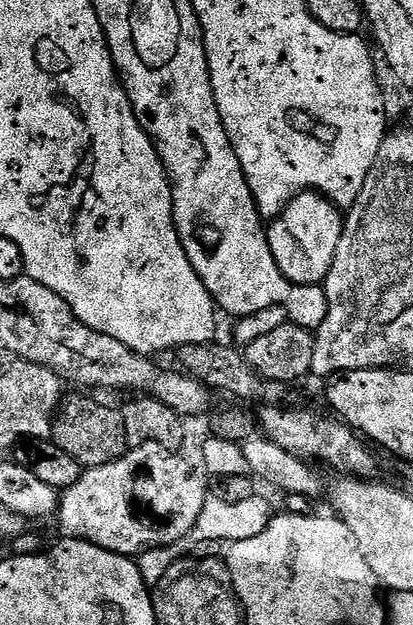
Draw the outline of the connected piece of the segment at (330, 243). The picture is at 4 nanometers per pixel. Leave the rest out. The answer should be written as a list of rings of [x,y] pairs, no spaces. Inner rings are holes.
[[[302,191],[269,224],[266,236],[284,273],[292,283],[321,284],[332,269],[336,245],[340,245],[344,215],[330,200],[316,191]]]

